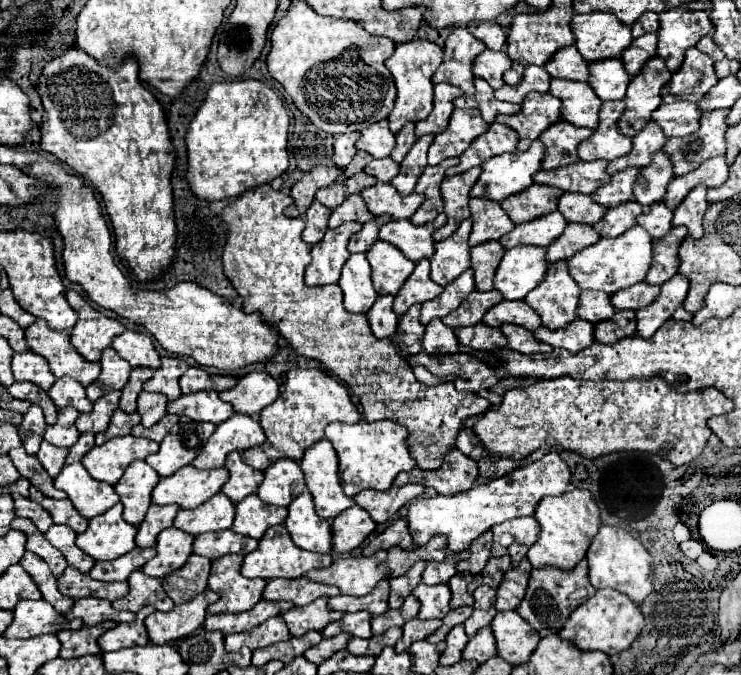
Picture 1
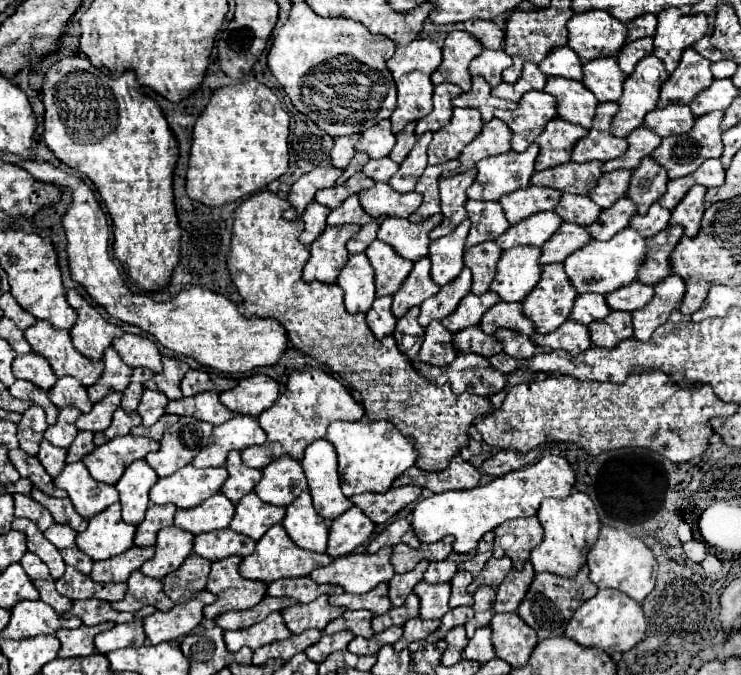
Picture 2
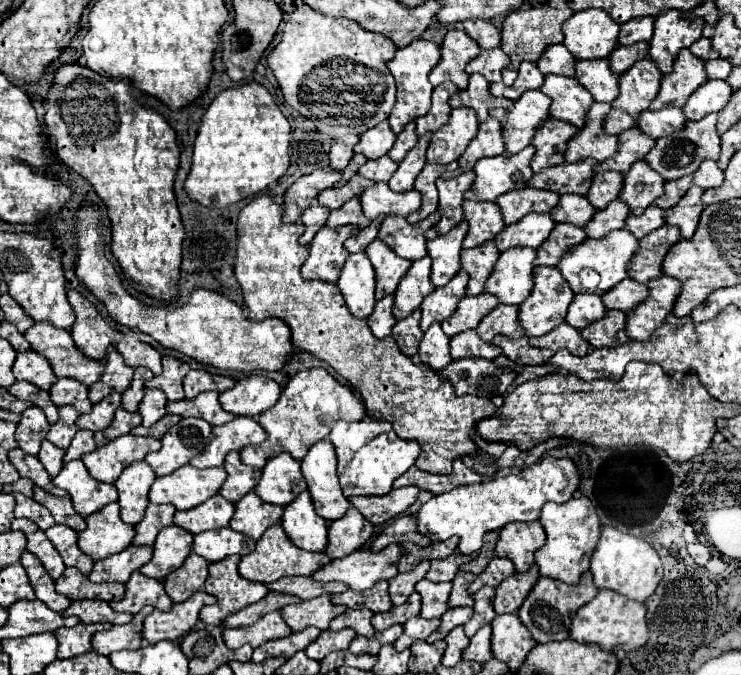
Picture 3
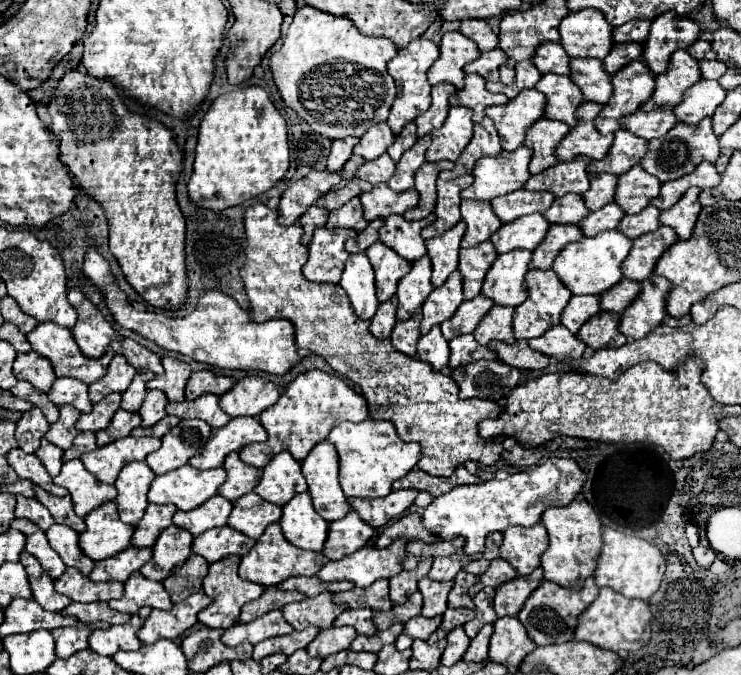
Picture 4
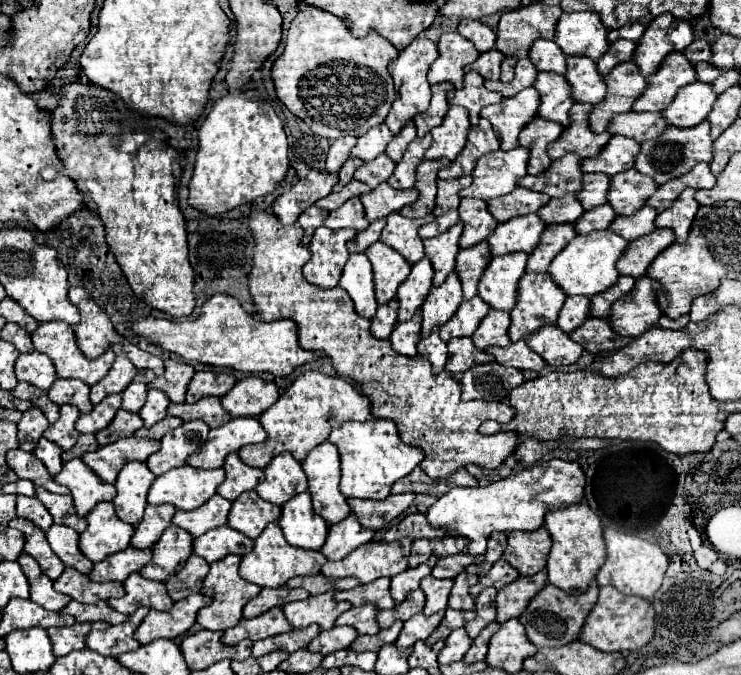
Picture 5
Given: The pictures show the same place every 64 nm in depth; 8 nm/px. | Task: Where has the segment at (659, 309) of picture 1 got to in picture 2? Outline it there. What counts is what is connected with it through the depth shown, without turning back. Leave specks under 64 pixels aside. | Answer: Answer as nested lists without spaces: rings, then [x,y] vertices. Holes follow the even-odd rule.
[[[672,274],[654,284],[654,298],[640,310],[632,312],[632,328],[634,328],[634,338],[636,340],[650,340],[652,332],[662,326],[670,312],[680,306],[680,300],[684,298],[684,282],[680,276]]]

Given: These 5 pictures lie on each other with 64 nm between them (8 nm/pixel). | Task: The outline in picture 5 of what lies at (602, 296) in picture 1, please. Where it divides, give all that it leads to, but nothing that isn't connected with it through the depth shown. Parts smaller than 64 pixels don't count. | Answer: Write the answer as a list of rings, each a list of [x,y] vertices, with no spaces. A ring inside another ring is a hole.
[[[568,296],[560,310],[556,326],[562,332],[570,334],[574,328],[578,328],[588,318],[588,308],[590,308],[590,300],[584,300],[584,296]]]

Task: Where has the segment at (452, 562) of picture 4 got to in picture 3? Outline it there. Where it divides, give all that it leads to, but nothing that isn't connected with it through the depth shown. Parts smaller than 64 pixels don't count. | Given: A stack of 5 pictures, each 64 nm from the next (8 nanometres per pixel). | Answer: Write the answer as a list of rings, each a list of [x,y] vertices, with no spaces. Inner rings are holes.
[[[452,554],[452,556],[444,558],[444,560],[432,560],[432,566],[430,566],[426,578],[432,580],[432,582],[452,580],[452,578],[456,576],[460,564],[464,564],[464,562],[468,562],[468,560],[470,560],[470,558],[464,556],[464,554]]]

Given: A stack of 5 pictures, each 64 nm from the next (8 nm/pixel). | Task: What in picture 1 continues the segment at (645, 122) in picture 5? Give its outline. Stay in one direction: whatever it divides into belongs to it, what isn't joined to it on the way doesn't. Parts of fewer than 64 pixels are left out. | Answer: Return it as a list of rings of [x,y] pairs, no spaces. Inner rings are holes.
[[[676,100],[672,104],[662,104],[652,112],[652,122],[656,122],[666,136],[688,136],[700,126],[700,110],[696,104],[686,100]]]

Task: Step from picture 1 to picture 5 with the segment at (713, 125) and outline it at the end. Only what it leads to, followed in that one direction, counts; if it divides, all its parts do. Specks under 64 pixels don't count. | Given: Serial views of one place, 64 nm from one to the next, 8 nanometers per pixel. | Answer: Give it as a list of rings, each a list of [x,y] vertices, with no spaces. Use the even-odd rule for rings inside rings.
[[[708,120],[700,122],[692,128],[664,128],[664,132],[658,138],[644,140],[640,144],[640,152],[636,154],[634,168],[650,178],[656,180],[656,184],[664,184],[672,178],[678,178],[694,168],[698,162],[712,162],[712,138],[710,138],[710,124]]]

